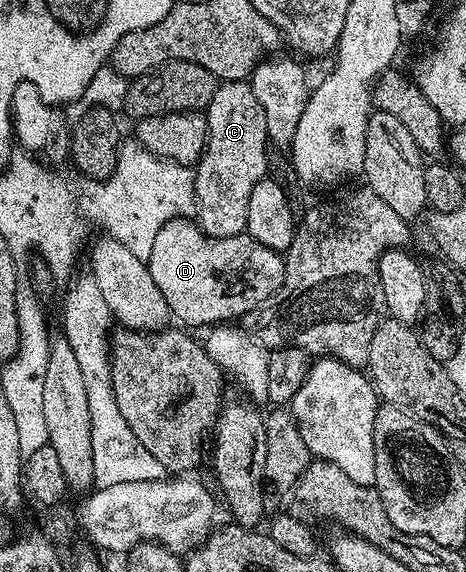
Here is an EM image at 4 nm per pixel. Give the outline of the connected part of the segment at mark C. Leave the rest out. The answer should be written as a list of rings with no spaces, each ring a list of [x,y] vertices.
[[[225,80],[217,83],[206,115],[208,145],[194,165],[195,219],[207,236],[230,238],[241,235],[247,229],[246,210],[250,210],[250,194],[254,194],[256,183],[269,175],[270,141],[266,114],[248,80]]]

